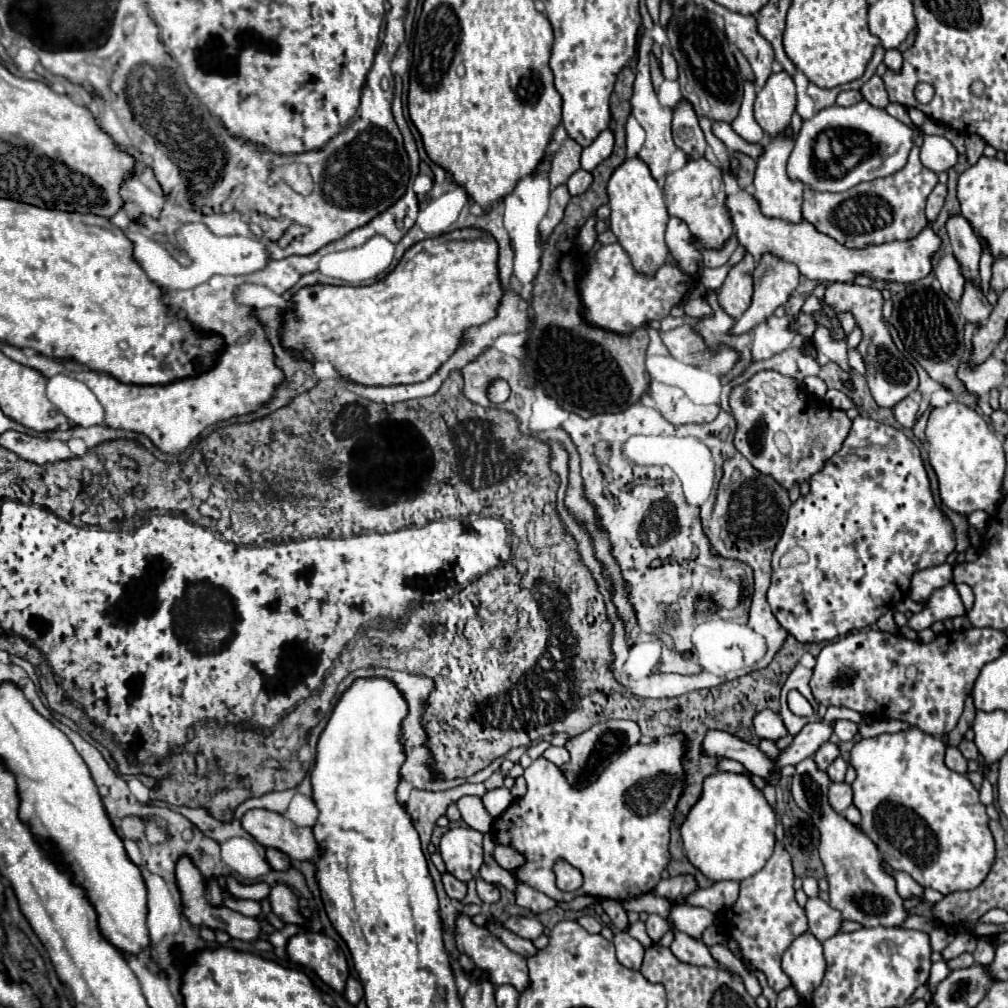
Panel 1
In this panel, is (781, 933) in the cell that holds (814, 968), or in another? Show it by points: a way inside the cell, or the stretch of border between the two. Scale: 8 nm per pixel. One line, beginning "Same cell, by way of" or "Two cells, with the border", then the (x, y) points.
Two cells, with the border (791, 986), (790, 978), (781, 968), (781, 958), (784, 956), (785, 950), (788, 950), (788, 947), (801, 934), (809, 932)

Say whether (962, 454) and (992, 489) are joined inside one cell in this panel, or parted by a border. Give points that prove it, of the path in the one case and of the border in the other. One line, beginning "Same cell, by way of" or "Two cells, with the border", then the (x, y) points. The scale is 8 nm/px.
Same cell, by way of (974, 474)

